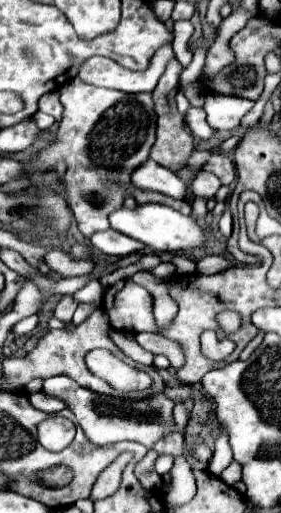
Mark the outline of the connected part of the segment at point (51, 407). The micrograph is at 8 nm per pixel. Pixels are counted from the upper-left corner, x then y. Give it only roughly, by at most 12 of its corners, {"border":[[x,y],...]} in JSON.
{"border":[[43,392],[31,394],[37,410],[55,414],[65,408],[61,400]]}

